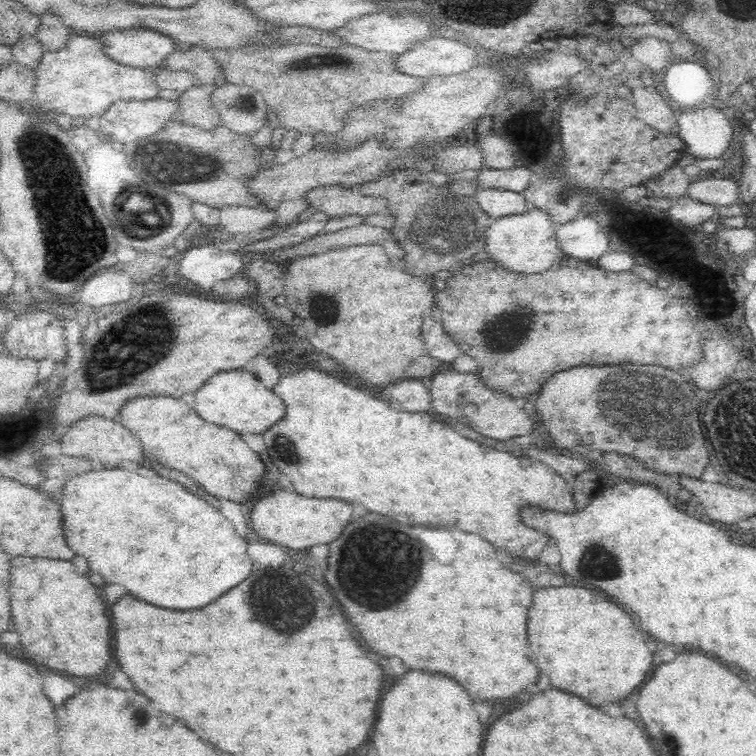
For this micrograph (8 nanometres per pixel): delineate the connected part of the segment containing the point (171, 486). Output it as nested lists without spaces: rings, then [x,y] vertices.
[[[92,470],[86,472],[82,476],[76,476],[72,480],[68,480],[68,484],[64,486],[64,494],[62,494],[62,530],[68,543],[68,546],[76,555],[84,556],[90,564],[90,570],[94,574],[100,574],[104,578],[106,584],[120,584],[124,586],[132,596],[160,606],[160,608],[170,608],[170,610],[194,610],[194,608],[202,608],[210,602],[214,602],[216,598],[220,598],[224,592],[232,590],[234,586],[238,586],[242,580],[246,580],[252,574],[253,562],[246,550],[248,542],[244,538],[240,538],[234,530],[234,526],[220,514],[220,510],[216,510],[214,506],[210,506],[208,502],[204,502],[202,498],[190,494],[180,483],[166,480],[162,476],[140,476],[128,470]]]

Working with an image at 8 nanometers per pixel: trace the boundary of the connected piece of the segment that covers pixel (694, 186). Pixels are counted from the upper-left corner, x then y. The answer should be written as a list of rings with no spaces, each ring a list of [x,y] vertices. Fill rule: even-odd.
[[[714,178],[694,180],[688,187],[686,196],[703,204],[715,205],[717,208],[729,207],[740,202],[737,178]]]

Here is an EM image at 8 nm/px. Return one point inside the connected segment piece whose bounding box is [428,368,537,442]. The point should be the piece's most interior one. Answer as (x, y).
(464, 397)

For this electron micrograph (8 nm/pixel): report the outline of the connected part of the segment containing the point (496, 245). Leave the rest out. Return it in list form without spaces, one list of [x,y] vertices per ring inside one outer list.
[[[533,209],[523,214],[503,216],[494,220],[485,234],[485,252],[496,264],[520,274],[536,274],[548,270],[560,256],[552,221],[544,210]]]

